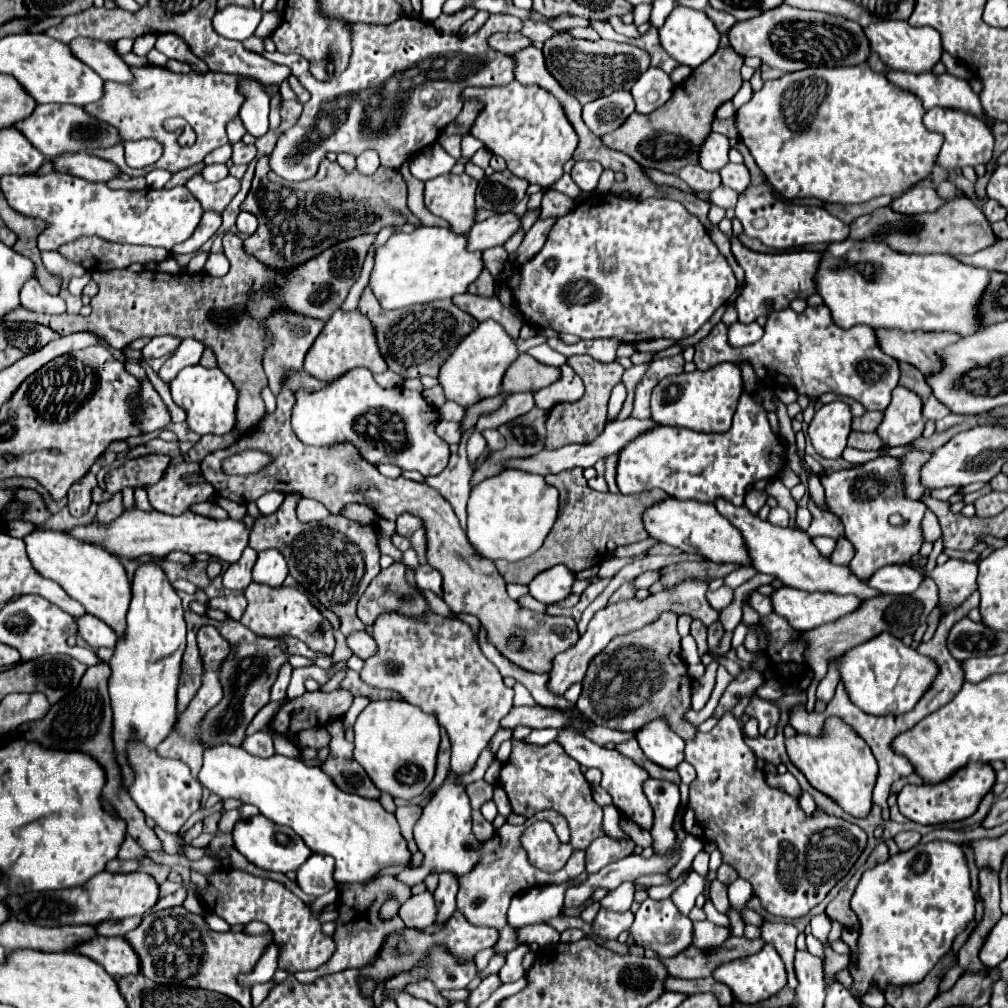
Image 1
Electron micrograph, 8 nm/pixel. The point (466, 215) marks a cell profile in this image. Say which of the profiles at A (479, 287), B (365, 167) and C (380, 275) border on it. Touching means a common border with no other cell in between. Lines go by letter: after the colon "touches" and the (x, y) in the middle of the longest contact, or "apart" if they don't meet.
A: apart
B: apart
C: touches (456, 233)

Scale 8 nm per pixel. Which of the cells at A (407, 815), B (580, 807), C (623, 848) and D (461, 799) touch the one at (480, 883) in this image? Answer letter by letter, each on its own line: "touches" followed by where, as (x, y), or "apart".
A: apart
B: touches (561, 815)
C: touches (584, 859)
D: touches (478, 859)

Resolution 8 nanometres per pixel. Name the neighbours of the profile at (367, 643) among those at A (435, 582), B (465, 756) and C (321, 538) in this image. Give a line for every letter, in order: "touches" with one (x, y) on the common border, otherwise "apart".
A: apart
B: touches (376, 648)
C: touches (354, 631)

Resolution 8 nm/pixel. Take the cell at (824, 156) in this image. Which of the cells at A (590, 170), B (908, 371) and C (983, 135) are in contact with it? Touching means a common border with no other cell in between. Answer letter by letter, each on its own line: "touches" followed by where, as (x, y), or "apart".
A: apart
B: apart
C: touches (934, 132)

